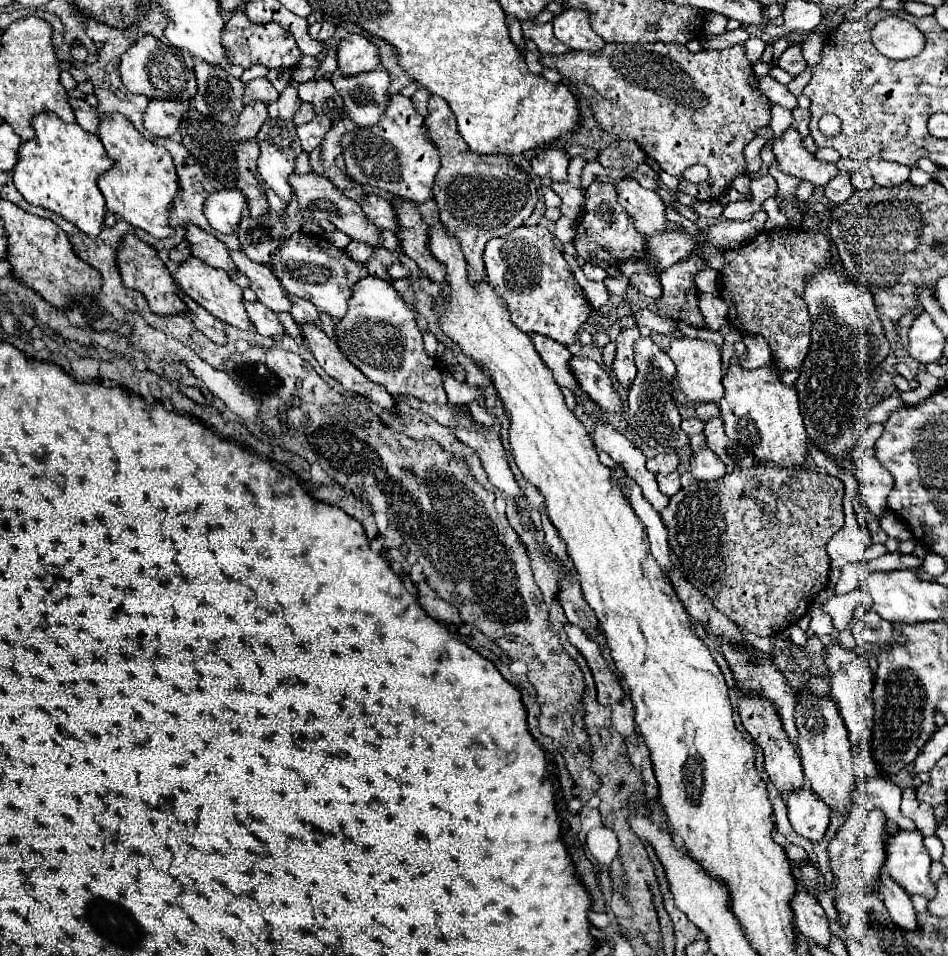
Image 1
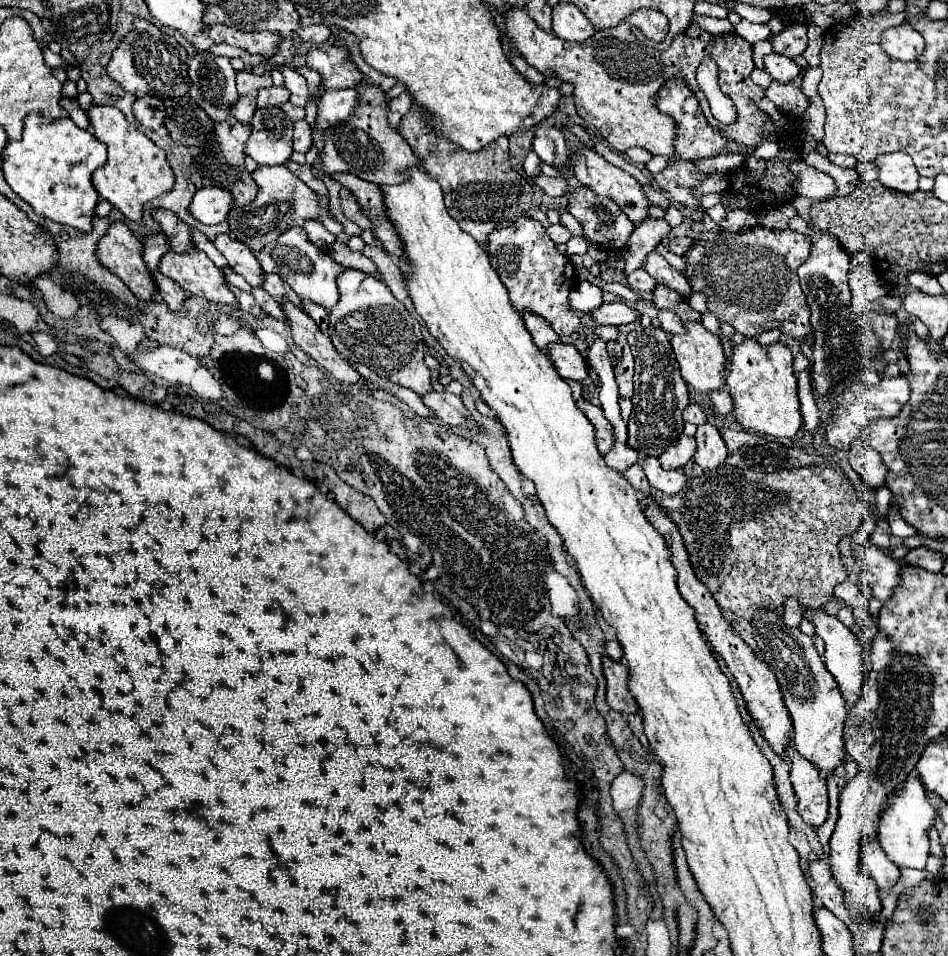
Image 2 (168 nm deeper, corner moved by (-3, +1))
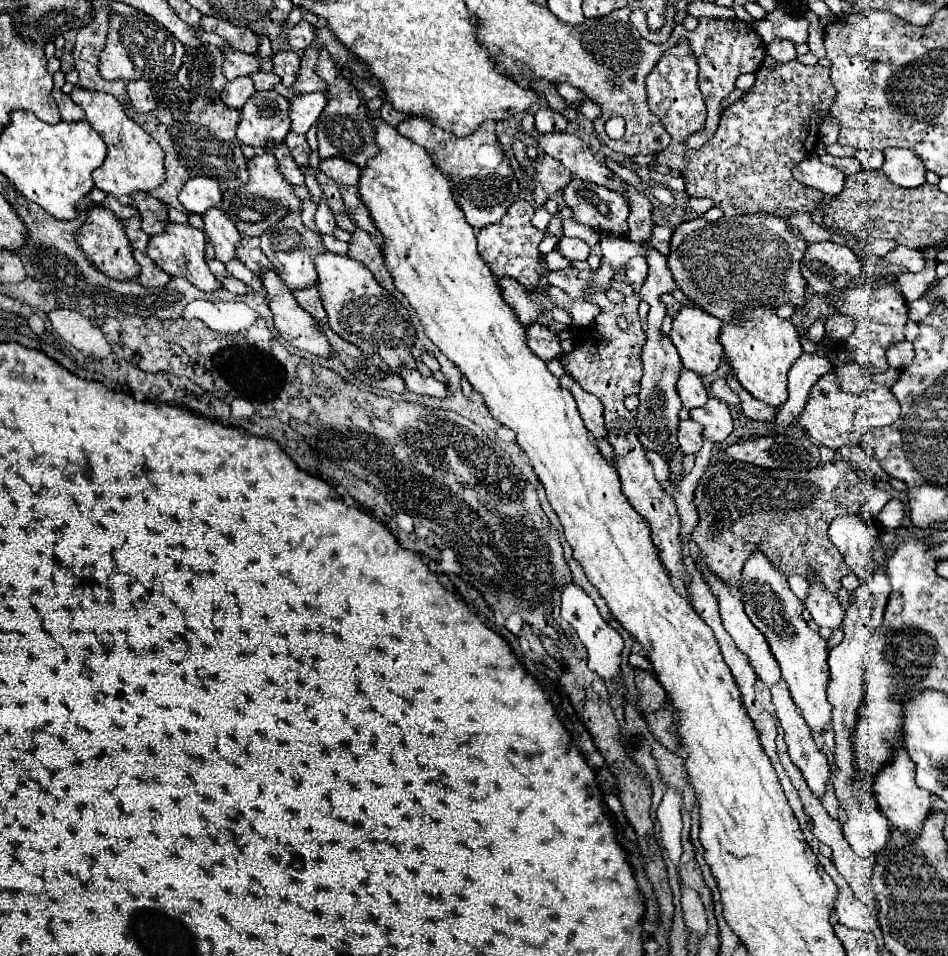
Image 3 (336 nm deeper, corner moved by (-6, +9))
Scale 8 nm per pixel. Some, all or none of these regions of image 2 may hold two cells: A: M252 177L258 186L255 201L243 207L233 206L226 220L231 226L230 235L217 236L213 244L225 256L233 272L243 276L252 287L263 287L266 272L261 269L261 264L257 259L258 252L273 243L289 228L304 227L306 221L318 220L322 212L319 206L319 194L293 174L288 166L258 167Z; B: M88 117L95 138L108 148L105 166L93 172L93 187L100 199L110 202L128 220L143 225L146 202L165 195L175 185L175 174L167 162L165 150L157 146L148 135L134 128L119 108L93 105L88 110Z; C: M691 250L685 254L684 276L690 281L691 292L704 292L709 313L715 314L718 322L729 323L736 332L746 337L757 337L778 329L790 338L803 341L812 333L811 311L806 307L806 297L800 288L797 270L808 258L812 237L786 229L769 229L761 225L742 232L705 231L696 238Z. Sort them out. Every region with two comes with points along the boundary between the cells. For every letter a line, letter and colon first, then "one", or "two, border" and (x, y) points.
A: two, border (229, 236), (242, 241), (256, 254)
B: one
C: one

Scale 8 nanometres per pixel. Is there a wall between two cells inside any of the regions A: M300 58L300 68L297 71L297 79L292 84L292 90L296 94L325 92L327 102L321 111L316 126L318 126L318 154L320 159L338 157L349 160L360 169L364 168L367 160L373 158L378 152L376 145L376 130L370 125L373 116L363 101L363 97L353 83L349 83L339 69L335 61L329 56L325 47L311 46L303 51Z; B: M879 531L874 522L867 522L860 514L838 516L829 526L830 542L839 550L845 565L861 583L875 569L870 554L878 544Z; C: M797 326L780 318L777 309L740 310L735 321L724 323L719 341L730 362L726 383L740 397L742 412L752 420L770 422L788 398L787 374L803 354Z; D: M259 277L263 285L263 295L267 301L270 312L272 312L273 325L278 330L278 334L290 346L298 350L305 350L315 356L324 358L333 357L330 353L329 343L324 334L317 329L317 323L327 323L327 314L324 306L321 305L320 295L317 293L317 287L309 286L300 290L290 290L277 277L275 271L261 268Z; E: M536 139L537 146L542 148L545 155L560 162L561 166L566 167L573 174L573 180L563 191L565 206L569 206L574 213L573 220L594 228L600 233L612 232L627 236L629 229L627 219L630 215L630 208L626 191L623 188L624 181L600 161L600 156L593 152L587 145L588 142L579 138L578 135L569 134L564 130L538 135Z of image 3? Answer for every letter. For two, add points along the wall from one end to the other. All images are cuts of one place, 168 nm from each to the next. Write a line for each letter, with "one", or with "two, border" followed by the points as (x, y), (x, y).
A: two, border (318, 46), (314, 72), (324, 83), (325, 91)
B: one
C: two, border (729, 371), (755, 397), (777, 408)
D: two, border (293, 291), (291, 293), (295, 301), (317, 322)
E: two, border (573, 177), (576, 176), (585, 181), (603, 185), (626, 197)

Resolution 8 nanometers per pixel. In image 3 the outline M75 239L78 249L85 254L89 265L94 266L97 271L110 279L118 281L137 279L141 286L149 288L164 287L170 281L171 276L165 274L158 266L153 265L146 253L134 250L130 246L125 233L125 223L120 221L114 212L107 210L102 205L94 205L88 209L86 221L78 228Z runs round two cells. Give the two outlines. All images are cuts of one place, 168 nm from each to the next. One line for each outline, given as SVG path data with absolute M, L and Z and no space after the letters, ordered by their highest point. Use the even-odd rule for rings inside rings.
M94 205L88 209L86 221L78 228L75 239L78 249L85 254L89 265L94 266L101 274L118 281L137 279L139 266L136 261L133 261L133 248L126 237L125 223L120 221L114 212L107 210L102 205Z
M132 250L133 261L136 261L139 266L137 273L137 282L141 286L149 288L160 288L164 287L171 276L165 274L163 270L160 270L158 266L153 265L153 262L149 261L149 256L144 252L138 250Z

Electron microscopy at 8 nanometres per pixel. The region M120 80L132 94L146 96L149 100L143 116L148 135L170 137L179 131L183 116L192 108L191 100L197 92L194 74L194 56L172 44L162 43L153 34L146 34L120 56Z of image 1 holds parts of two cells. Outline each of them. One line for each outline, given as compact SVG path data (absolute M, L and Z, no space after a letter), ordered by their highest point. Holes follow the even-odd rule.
M146 34L120 56L120 80L132 94L146 96L148 100L188 101L197 92L194 74L194 56L172 44L162 43L153 34Z
M149 100L143 116L144 128L150 137L170 137L179 131L183 116L191 108L188 101Z

